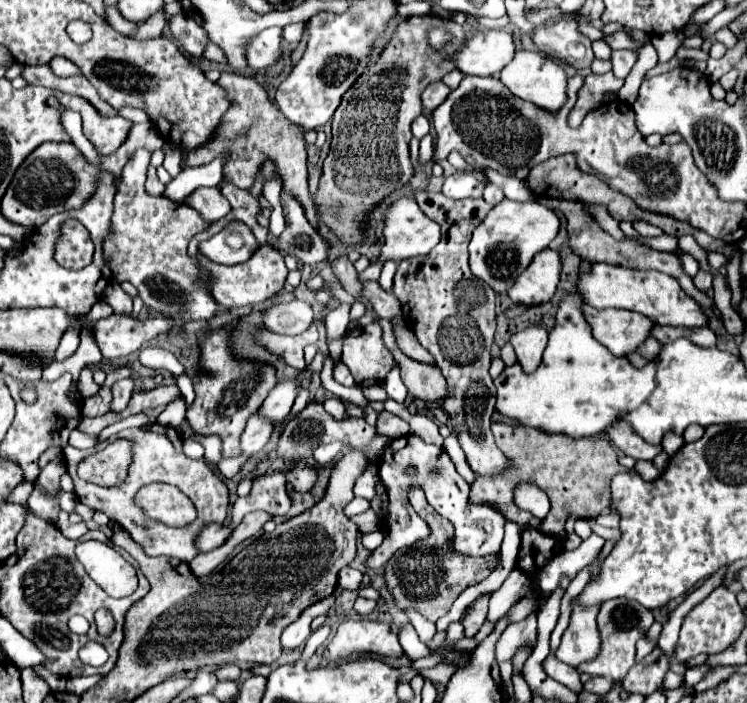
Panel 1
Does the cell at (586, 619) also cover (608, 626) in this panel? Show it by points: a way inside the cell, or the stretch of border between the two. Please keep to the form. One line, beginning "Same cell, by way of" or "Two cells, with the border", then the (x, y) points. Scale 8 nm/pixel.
Two cells, with the border (577, 668), (585, 662), (592, 661), (599, 653), (601, 637), (598, 631), (597, 618), (601, 606)

